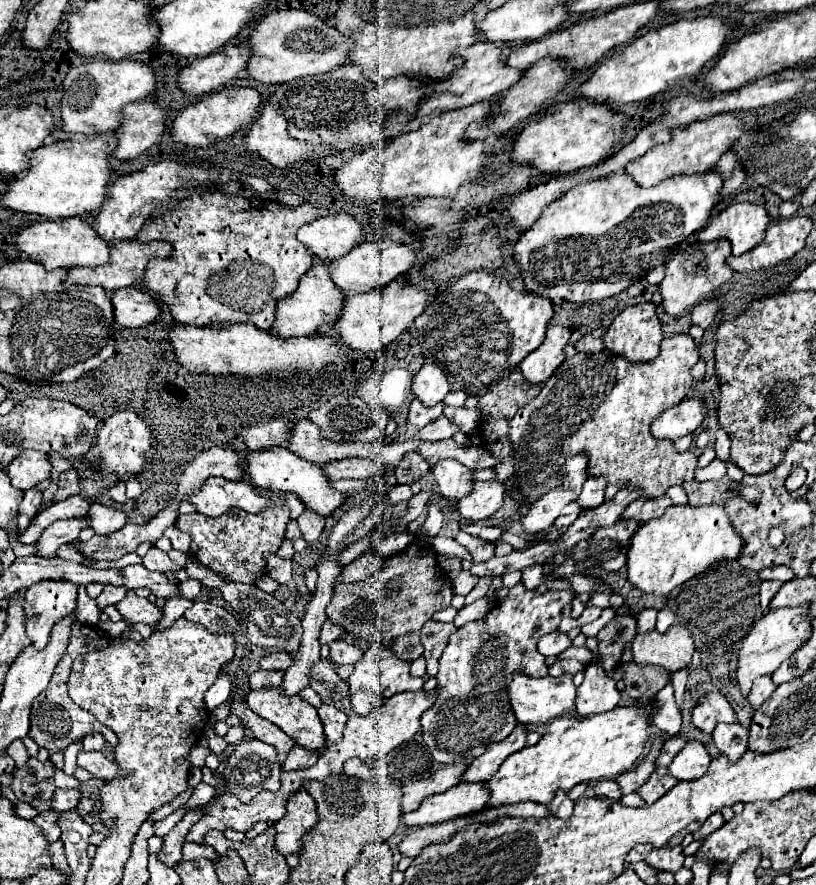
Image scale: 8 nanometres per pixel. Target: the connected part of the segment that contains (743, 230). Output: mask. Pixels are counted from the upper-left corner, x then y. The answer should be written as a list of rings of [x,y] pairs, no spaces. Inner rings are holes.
[[[736,202],[710,220],[710,224],[698,234],[698,242],[726,238],[732,244],[732,252],[740,256],[762,242],[770,222],[772,218],[764,206],[752,202]]]

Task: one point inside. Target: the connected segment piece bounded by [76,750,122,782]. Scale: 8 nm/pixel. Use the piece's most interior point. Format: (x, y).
(100, 766)

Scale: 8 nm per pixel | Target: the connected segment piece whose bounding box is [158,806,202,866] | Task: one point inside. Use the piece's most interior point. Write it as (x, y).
(171, 853)

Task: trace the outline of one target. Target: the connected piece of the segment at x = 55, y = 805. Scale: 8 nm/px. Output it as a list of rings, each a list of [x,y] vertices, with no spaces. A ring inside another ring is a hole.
[[[56,788],[56,794],[52,796],[52,810],[66,812],[66,810],[76,808],[78,802],[80,802],[80,792],[78,790],[62,790],[62,788]]]

